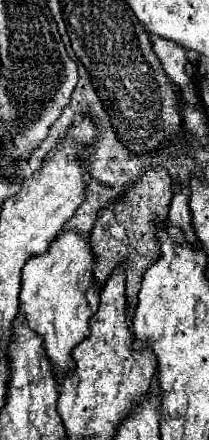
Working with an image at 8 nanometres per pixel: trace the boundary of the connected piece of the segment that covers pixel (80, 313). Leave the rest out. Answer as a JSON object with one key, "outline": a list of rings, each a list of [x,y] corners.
{"outline":[[[66,229],[50,243],[50,249],[44,255],[32,255],[22,269],[20,307],[28,325],[42,335],[54,373],[72,371],[74,363],[70,353],[88,335],[88,319],[99,307],[101,289],[93,277],[95,263],[88,235]]]}

